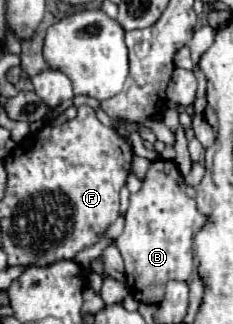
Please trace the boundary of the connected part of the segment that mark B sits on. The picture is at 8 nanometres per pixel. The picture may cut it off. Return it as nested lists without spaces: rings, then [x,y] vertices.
[[[152,161],[142,189],[130,195],[126,225],[116,239],[116,247],[126,263],[126,283],[130,295],[140,303],[158,305],[164,297],[168,281],[186,281],[194,269],[194,233],[206,223],[206,217],[196,209],[196,201],[186,195],[184,179],[174,161]]]

